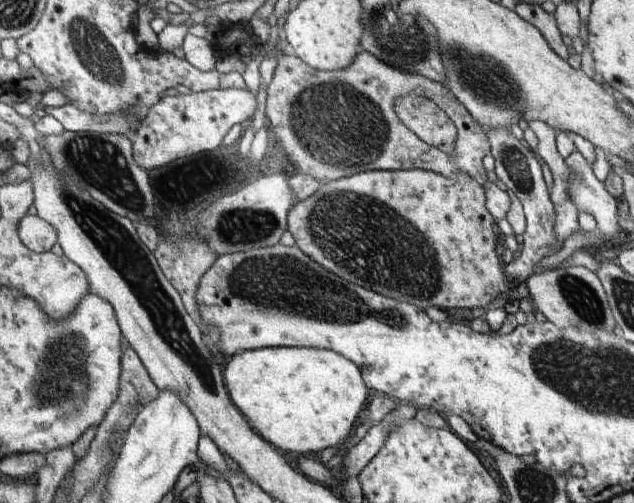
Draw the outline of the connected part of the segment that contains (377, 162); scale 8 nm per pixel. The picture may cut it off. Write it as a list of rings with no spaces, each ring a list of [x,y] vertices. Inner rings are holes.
[[[285,51],[274,70],[272,82],[267,88],[266,121],[272,130],[275,143],[285,150],[293,172],[310,174],[319,181],[335,181],[354,173],[366,171],[401,171],[426,169],[456,179],[458,172],[468,174],[483,186],[488,182],[482,158],[491,152],[489,138],[485,130],[470,116],[444,84],[413,72],[406,72],[394,65],[385,63],[381,57],[368,51],[358,53],[353,63],[339,71],[313,69],[305,61],[290,51]],[[412,94],[422,95],[433,100],[453,121],[457,128],[457,139],[452,155],[440,152],[426,142],[420,142],[395,113],[395,98]]]

